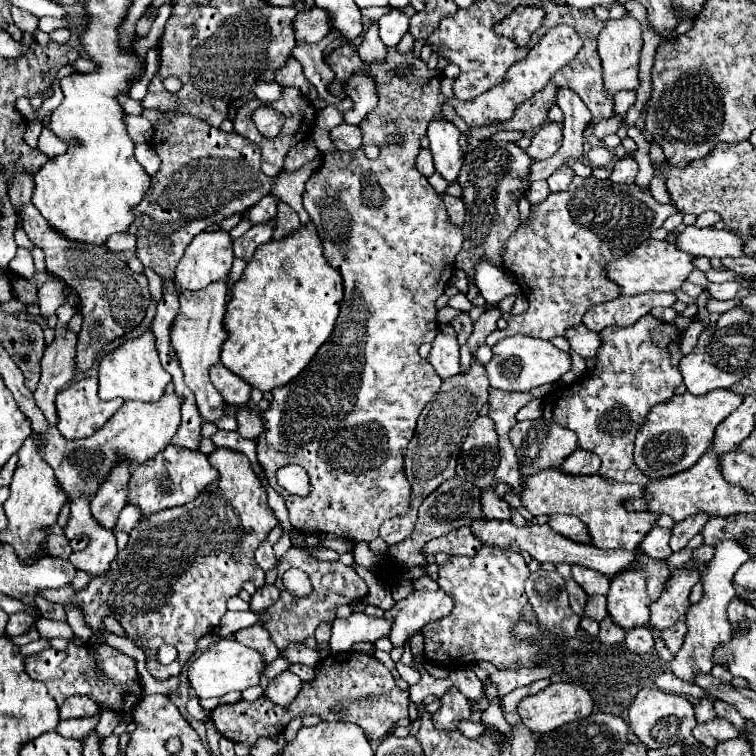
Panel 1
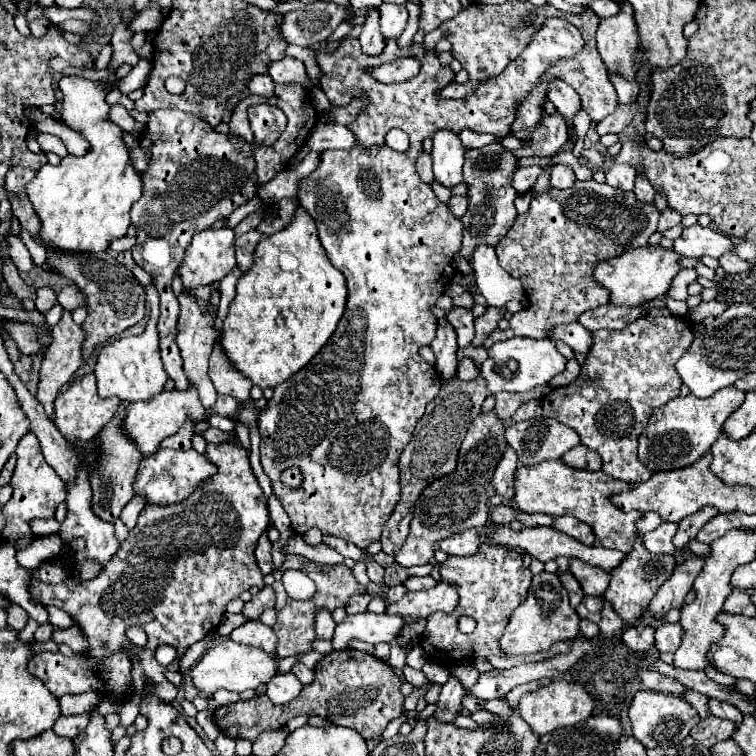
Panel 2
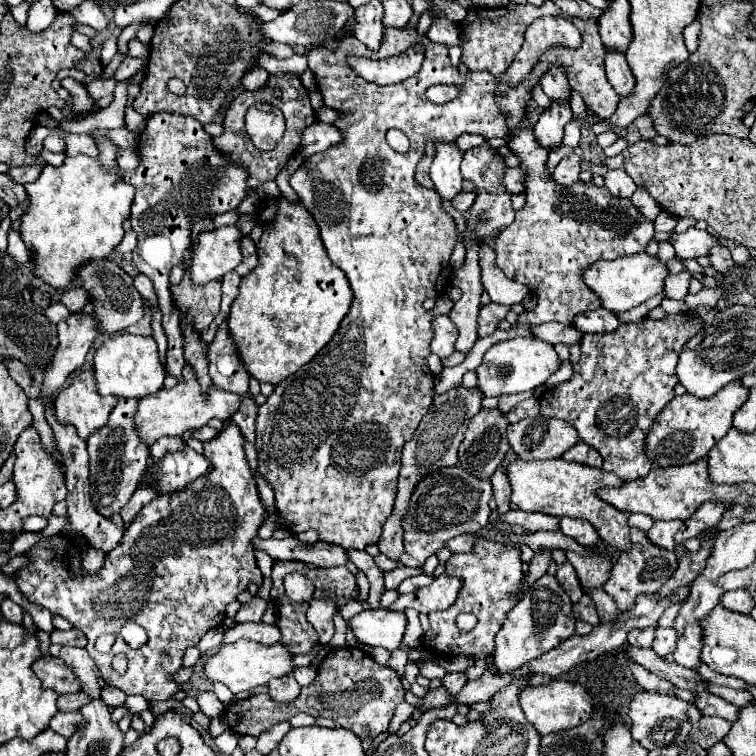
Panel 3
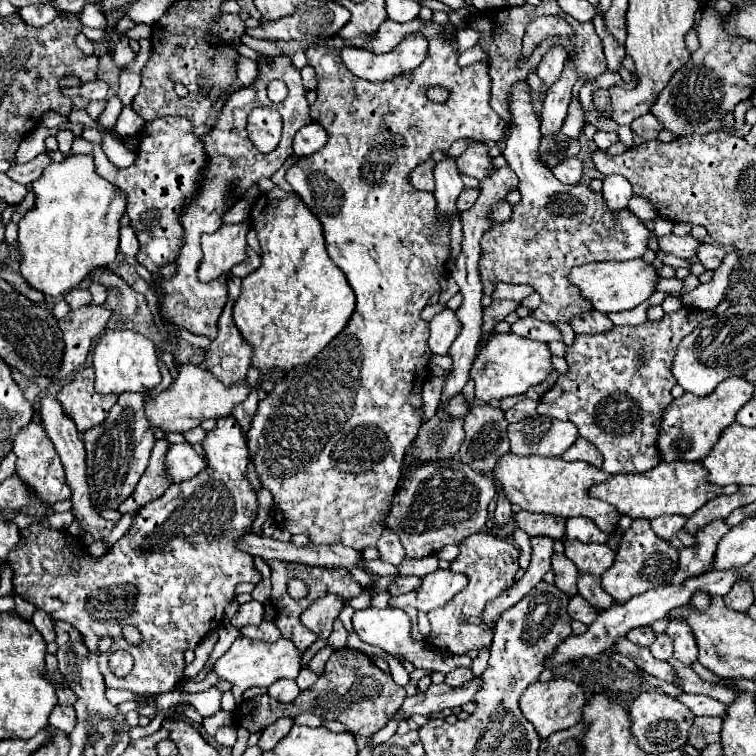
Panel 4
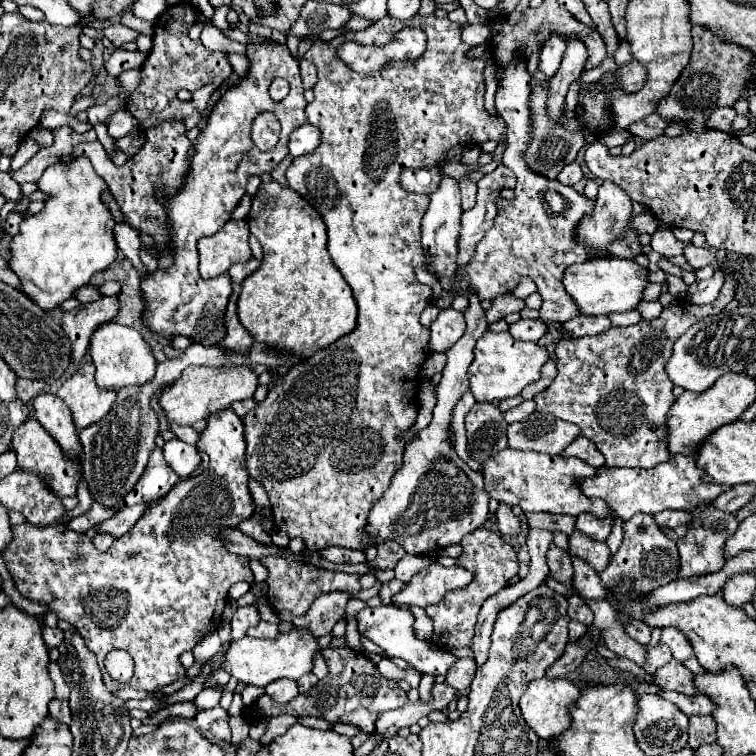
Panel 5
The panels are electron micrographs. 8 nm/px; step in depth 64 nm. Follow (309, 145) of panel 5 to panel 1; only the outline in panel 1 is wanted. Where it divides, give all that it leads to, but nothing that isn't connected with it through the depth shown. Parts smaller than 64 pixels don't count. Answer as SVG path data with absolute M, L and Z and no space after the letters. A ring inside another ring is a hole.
M340 124L330 130L330 138L338 150L352 152L362 144L362 130L356 124Z

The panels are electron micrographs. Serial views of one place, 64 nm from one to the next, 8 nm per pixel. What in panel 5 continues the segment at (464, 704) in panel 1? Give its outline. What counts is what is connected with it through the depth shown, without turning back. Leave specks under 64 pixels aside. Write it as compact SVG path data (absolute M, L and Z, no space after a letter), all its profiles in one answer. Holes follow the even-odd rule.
M460 658L452 668L450 672L446 674L446 684L458 688L458 690L464 690L472 684L472 676L476 672L476 664L472 658Z

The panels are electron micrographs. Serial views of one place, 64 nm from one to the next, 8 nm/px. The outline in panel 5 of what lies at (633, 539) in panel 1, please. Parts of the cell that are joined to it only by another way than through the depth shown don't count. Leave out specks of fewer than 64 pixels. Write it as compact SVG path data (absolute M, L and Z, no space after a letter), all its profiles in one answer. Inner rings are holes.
M506 448L498 452L484 464L484 478L486 490L498 502L506 502L510 506L518 504L524 512L550 512L550 514L570 514L578 516L582 512L590 512L596 518L604 520L612 516L610 506L600 498L588 498L578 488L578 480L596 476L596 468L588 466L578 458L564 458L564 456L548 456L538 452L514 452Z

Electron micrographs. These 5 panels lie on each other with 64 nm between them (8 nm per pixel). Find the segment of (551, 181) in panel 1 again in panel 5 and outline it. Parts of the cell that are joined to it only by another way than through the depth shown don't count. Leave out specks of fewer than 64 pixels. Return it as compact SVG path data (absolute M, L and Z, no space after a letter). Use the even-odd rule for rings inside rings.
M570 162L570 164L566 164L562 170L560 170L560 174L558 174L558 180L562 182L562 184L566 184L566 186L574 186L576 182L580 182L580 178L582 178L584 174L582 174L582 166L580 166L580 162Z

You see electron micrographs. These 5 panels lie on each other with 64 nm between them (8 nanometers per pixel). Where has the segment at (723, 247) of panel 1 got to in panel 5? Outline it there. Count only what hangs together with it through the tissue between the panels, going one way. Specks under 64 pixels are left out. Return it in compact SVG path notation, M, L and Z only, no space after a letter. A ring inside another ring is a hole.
M656 230L656 232L652 234L650 246L654 248L654 252L664 254L666 258L672 258L672 256L682 256L682 254L684 254L684 248L686 248L688 244L676 240L676 236L674 236L670 230Z

